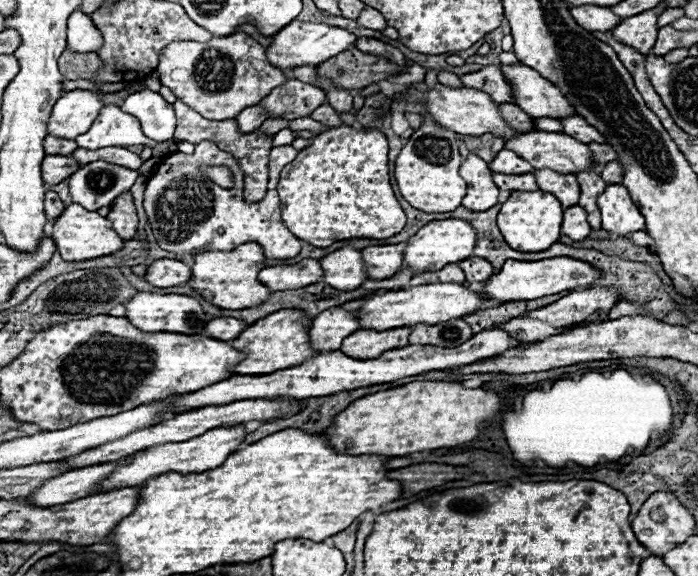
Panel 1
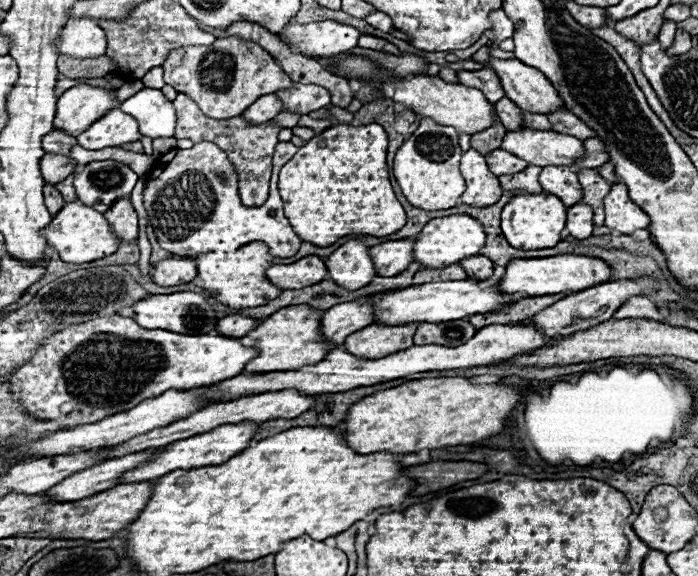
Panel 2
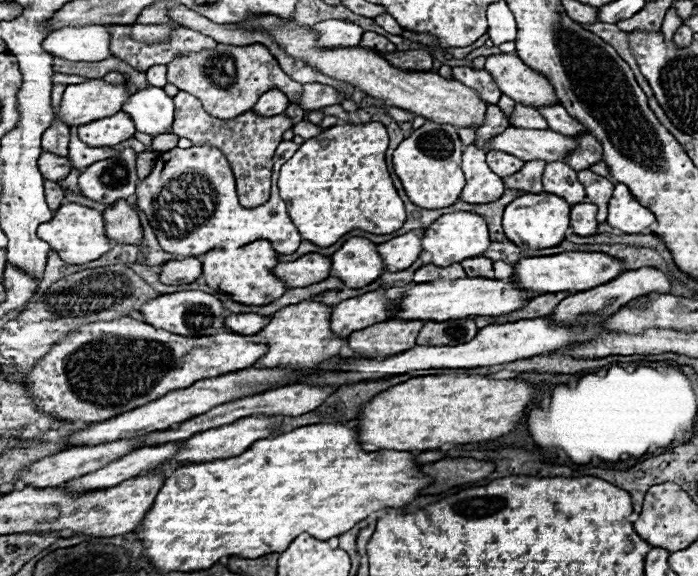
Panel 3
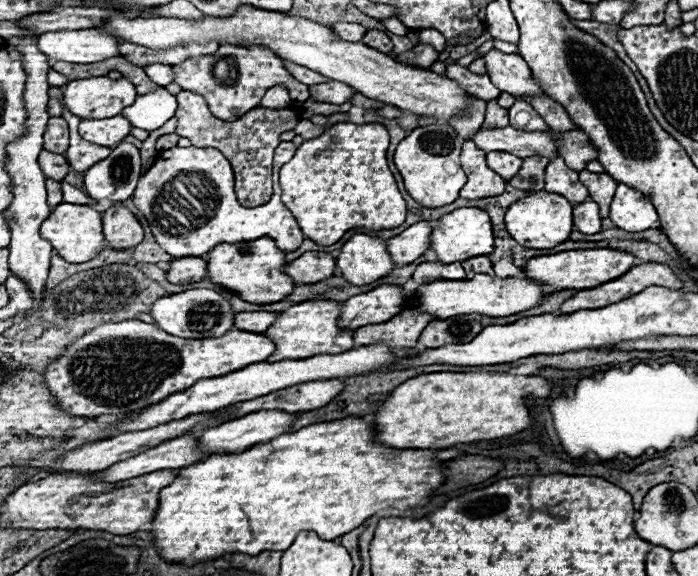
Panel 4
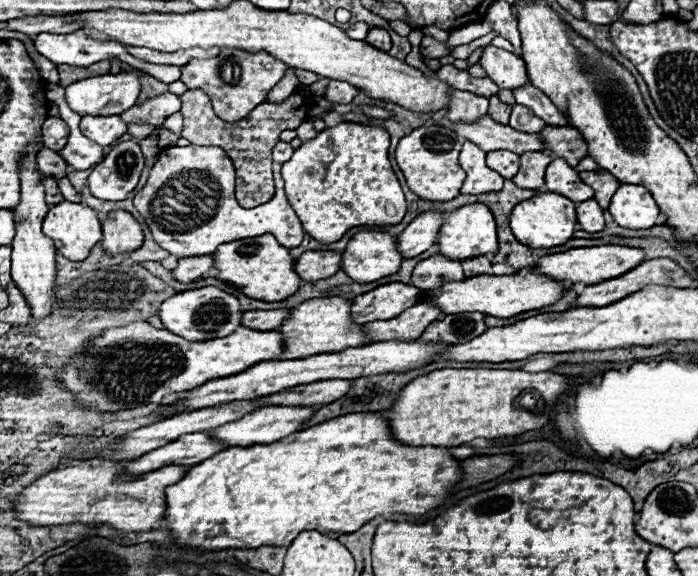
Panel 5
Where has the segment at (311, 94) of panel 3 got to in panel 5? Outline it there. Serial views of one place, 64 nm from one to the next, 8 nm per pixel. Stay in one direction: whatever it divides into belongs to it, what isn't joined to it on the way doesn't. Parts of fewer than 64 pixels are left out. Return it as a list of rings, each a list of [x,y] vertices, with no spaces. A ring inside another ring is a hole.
[[[332,80],[326,88],[326,94],[324,98],[326,100],[332,100],[332,102],[338,102],[338,104],[350,104],[356,96],[358,96],[358,88],[344,82],[344,80]]]

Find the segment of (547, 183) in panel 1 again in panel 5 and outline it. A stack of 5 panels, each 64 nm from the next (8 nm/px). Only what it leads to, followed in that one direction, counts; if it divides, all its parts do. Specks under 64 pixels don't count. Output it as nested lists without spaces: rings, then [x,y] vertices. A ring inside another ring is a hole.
[[[556,158],[552,164],[546,168],[546,190],[554,194],[562,194],[574,202],[584,202],[594,198],[594,190],[586,186],[580,178],[578,172],[566,164],[566,160]]]

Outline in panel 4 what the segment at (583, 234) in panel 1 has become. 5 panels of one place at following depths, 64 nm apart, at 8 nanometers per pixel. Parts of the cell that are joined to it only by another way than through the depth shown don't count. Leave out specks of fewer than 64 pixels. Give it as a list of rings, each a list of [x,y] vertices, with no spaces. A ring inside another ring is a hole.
[[[586,200],[584,204],[574,206],[574,226],[582,234],[596,234],[602,230],[602,218],[598,204],[592,200]]]

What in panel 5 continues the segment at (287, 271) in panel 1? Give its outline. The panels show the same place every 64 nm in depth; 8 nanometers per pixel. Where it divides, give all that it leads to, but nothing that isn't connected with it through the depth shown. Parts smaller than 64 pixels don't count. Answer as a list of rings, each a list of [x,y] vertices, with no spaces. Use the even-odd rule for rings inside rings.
[[[308,250],[296,260],[296,272],[302,280],[324,280],[342,266],[342,254],[334,250]]]

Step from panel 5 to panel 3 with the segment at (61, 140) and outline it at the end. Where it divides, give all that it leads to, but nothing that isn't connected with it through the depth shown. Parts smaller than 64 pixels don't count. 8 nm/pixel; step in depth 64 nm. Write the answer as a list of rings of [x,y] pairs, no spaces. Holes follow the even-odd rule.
[[[52,120],[50,128],[42,136],[42,148],[58,156],[68,156],[68,140],[70,140],[68,124],[60,120]]]

